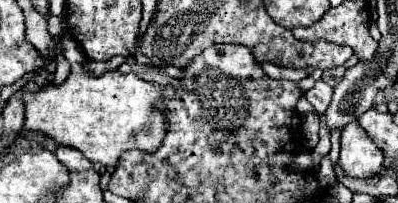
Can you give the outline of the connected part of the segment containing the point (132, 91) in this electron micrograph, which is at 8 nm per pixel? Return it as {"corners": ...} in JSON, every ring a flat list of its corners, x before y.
{"corners":[[81,62,71,64,71,74,61,86,49,84,39,92,25,92,25,130,39,132,47,138,53,138,59,146,69,146,83,152,85,158,91,162,99,162,103,166,115,166,123,152,127,150,141,150,141,152,155,152,165,138,165,120,163,112,155,110,155,98,173,98,175,92,171,86,159,86,155,82,139,80,135,74,119,74,119,72,105,72,95,76,83,70]]}

